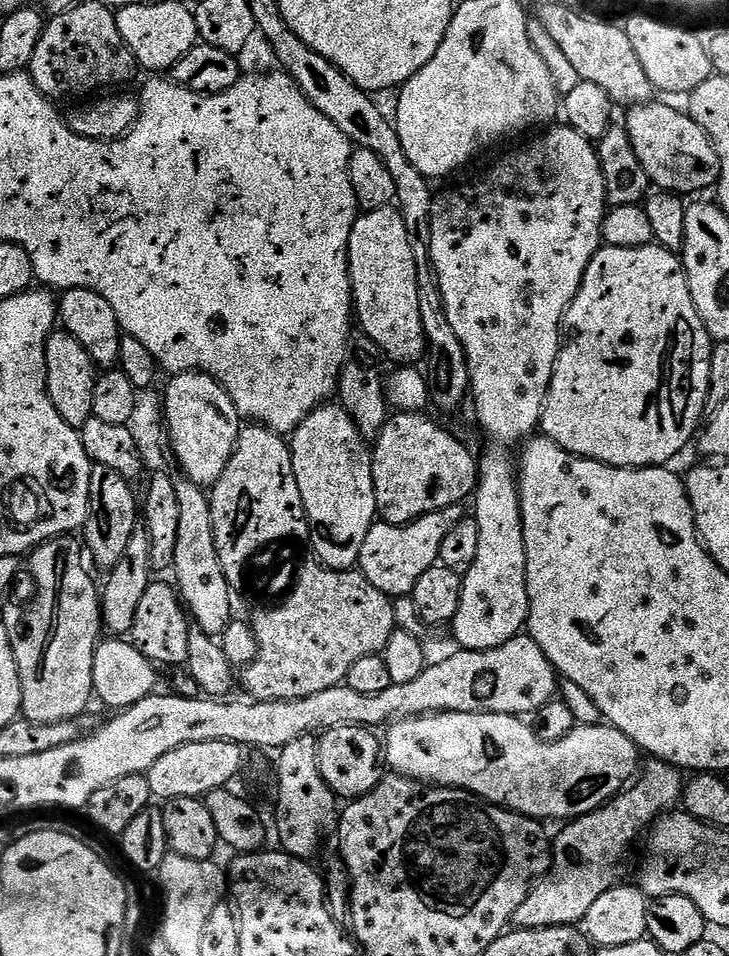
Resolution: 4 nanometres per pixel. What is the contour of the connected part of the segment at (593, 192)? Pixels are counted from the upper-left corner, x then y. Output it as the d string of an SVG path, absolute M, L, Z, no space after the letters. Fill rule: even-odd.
M567 126L549 127L541 131L529 144L521 146L517 152L504 156L477 184L468 188L468 196L477 200L463 200L460 196L448 192L445 196L437 195L432 201L432 217L430 218L430 258L432 269L436 272L436 281L442 294L442 302L446 310L446 318L450 326L454 326L454 334L458 334L458 342L462 342L465 354L468 355L468 383L470 385L470 404L476 407L476 420L480 428L500 448L492 448L478 460L478 479L474 501L476 500L476 512L474 518L478 522L478 554L474 554L474 562L463 573L462 579L462 602L458 606L458 614L454 614L450 631L457 640L459 647L466 652L481 652L482 650L494 650L510 638L521 635L525 631L528 622L528 591L526 590L526 542L524 541L524 527L522 526L522 514L520 513L520 490L518 487L518 468L514 463L514 456L506 449L511 444L519 445L529 439L540 428L540 411L544 408L544 399L548 393L548 384L552 381L552 371L556 365L556 355L560 353L562 343L562 321L565 312L568 311L572 300L578 294L582 278L594 258L594 254L600 251L602 241L600 231L604 225L604 213L606 201L604 199L604 179L602 178L602 166L598 162L596 144L591 140L582 138L578 130Z

